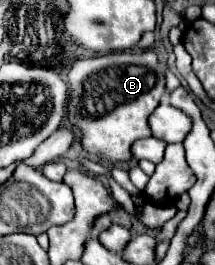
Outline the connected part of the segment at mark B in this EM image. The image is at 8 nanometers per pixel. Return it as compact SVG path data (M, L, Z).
M124 50L112 54L98 54L92 58L76 60L68 72L70 84L70 100L66 106L66 122L72 130L80 132L80 144L86 152L98 156L100 160L108 160L110 164L122 164L132 158L132 144L136 140L148 138L148 116L160 102L164 92L164 76L158 64L158 56L152 50Z

